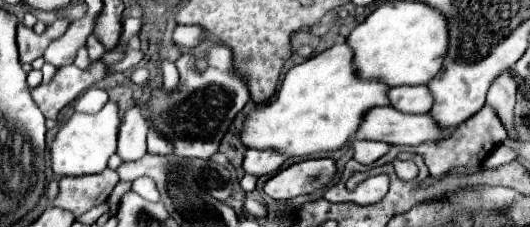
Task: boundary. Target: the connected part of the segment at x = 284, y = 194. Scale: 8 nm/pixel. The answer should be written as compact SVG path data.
M307 159L281 169L265 183L263 189L275 201L293 199L299 197L299 191L303 195L309 195L305 191L315 193L329 187L335 173L337 165L333 159Z

